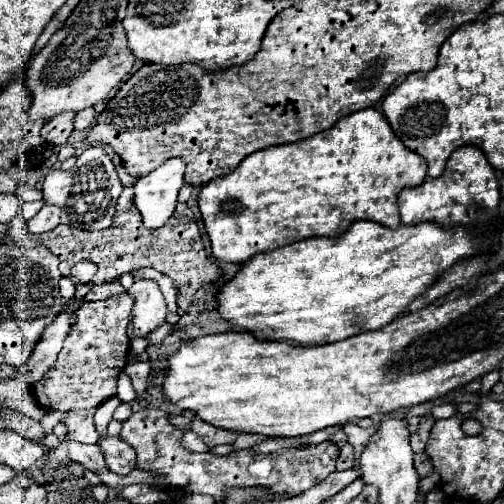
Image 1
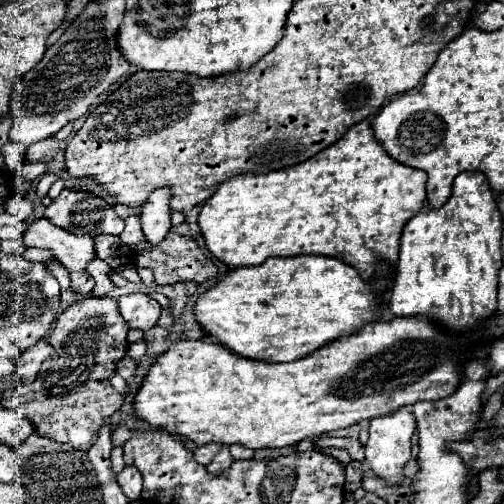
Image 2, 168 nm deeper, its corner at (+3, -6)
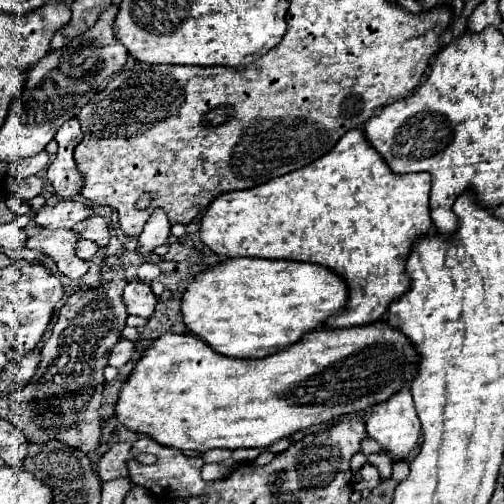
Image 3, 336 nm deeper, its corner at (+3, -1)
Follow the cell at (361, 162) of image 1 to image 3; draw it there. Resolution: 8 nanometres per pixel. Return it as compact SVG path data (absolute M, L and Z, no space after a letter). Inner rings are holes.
M355 129L353 133L341 137L333 151L297 173L287 173L285 177L277 177L277 181L269 181L241 193L223 193L217 201L213 201L213 205L209 205L201 221L201 241L211 251L225 257L293 259L333 269L333 273L343 277L347 283L349 299L335 319L325 321L325 327L347 329L355 325L369 325L379 321L389 305L411 287L411 279L405 273L409 251L419 237L433 231L429 217L429 191L431 177L427 173L397 177L385 161L381 161L381 155L369 147L365 135Z

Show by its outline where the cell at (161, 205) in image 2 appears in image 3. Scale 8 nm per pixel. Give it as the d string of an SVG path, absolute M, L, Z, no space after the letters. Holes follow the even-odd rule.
M161 209L153 211L149 221L143 227L143 233L137 239L137 249L143 257L153 255L153 249L159 245L169 243L171 239L171 223L165 217L165 213L161 213Z

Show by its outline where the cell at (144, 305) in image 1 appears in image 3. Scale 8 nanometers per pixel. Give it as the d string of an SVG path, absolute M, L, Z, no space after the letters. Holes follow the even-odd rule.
M129 281L123 291L123 301L127 305L129 315L139 315L147 319L153 315L157 305L157 297L149 289L149 285L143 281Z

